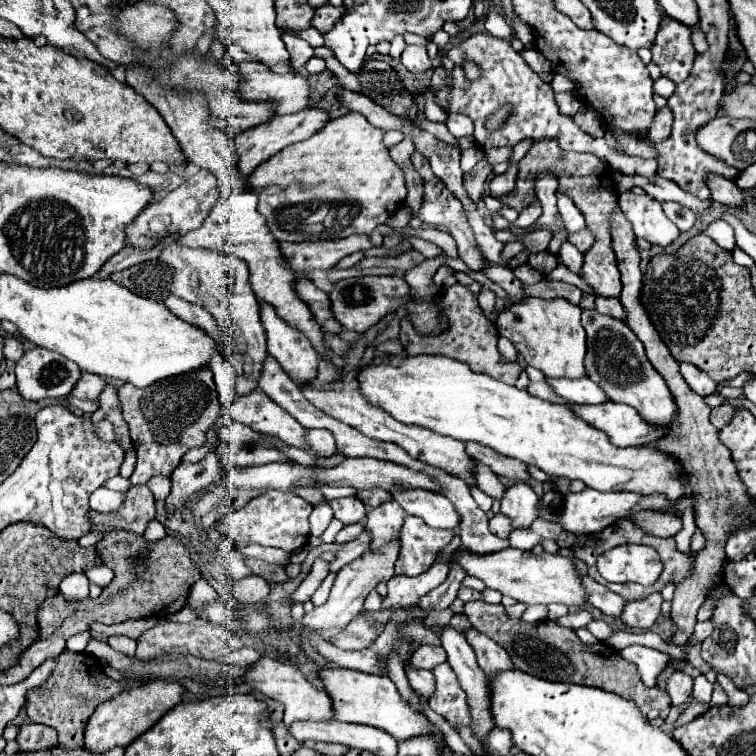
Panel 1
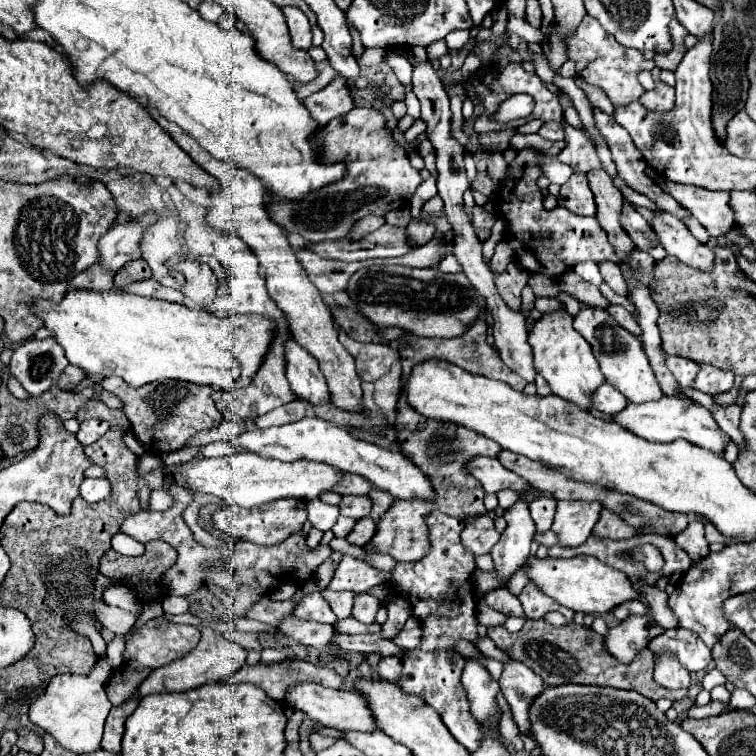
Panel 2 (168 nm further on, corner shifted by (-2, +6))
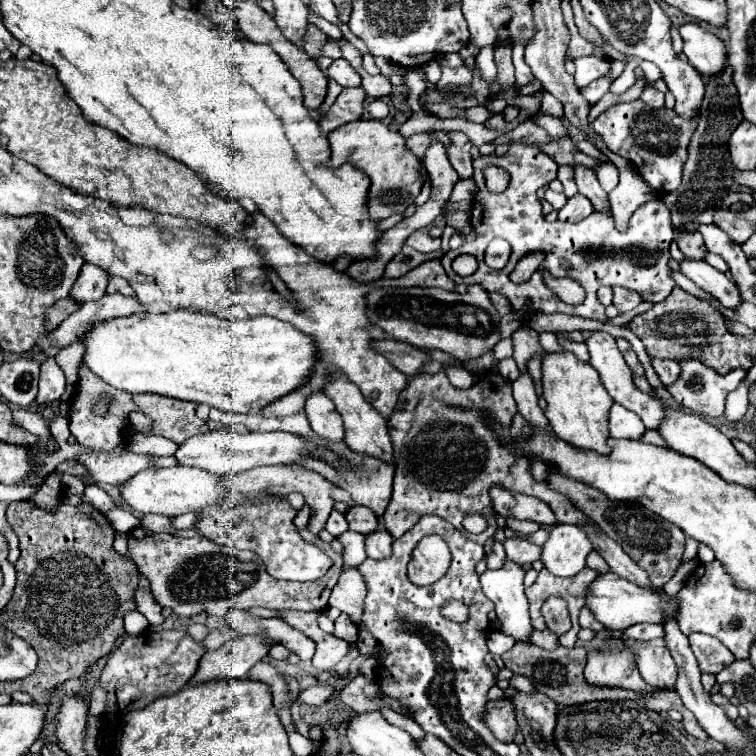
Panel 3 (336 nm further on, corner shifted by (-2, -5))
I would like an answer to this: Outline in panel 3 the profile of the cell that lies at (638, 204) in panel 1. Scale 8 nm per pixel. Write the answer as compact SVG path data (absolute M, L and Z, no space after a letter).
M686 256L680 262L680 272L686 278L690 278L696 286L710 292L714 298L718 298L722 302L722 306L732 310L732 308L738 308L742 304L742 298L736 290L736 284L730 282L726 278L726 274L718 272L716 268L712 268L704 260L688 260L688 256Z

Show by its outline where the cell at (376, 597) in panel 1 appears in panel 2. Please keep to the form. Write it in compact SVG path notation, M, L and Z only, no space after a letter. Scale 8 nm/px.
M356 593L352 617L356 617L362 623L374 623L378 609L380 609L380 601L376 597L368 593Z

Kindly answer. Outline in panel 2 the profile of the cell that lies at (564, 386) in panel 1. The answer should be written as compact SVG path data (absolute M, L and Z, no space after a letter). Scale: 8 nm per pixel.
M604 383L594 393L592 401L594 401L594 409L598 409L602 413L608 413L608 415L618 415L628 405L628 399L620 391L616 391L612 385L608 385L608 383Z

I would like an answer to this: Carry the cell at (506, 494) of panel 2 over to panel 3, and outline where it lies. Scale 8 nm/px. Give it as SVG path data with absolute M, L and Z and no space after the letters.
M506 518L506 524L512 528L512 530L518 530L518 532L522 532L522 534L534 534L538 528L540 528L540 524L536 524L536 522L530 522L530 520L516 520L516 518Z

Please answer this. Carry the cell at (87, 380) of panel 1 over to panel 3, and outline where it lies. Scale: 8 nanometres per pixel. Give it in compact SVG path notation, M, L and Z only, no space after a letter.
M54 358L44 360L42 364L42 374L40 374L40 390L36 396L36 402L40 406L56 402L64 396L66 392L66 376L60 370L60 366L56 364Z

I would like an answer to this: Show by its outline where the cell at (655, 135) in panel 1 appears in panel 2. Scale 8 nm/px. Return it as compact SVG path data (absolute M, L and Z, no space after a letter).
M654 67L652 69L652 79L656 83L656 87L652 91L646 91L642 93L640 97L640 103L652 111L666 111L666 109L672 109L674 105L674 87L666 85L660 81L660 69Z

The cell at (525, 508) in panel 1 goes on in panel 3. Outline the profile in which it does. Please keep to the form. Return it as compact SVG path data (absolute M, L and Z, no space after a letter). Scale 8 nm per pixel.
M506 560L498 570L486 570L480 576L480 584L482 592L496 606L494 610L502 622L502 632L510 634L516 640L528 642L532 626L528 616L528 600L522 586L524 576L526 570L522 564Z

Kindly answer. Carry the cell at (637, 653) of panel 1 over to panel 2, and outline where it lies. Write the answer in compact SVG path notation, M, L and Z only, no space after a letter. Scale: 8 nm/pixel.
M672 629L664 631L660 637L652 639L648 645L654 653L672 651L678 655L678 661L688 671L702 671L712 661L712 649L690 629Z

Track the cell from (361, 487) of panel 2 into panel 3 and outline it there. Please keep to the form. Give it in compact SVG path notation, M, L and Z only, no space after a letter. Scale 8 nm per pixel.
M262 466L262 468L252 468L252 470L246 470L246 472L240 472L240 474L230 474L226 476L224 480L228 484L228 488L236 488L240 492L260 492L264 488L270 488L272 492L280 492L280 496L286 496L290 492L300 492L306 500L306 506L312 510L312 516L310 516L310 522L308 522L308 530L318 536L322 530L324 530L324 524L332 512L332 490L334 490L334 484L324 478L322 474L318 472L312 472L304 466Z

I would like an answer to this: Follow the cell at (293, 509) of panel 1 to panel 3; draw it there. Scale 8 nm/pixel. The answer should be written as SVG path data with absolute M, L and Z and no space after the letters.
M228 498L222 506L204 508L198 530L216 544L234 546L238 550L252 550L266 564L266 570L272 578L282 580L316 580L326 574L332 566L332 560L316 546L304 542L294 526L296 510L288 504L286 498L264 500L260 504L240 504L234 498Z

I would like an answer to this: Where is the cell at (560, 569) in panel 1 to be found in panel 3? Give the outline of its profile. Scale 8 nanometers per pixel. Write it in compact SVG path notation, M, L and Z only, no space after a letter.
M606 572L598 578L594 578L584 596L584 606L594 614L594 618L606 628L606 630L626 630L632 624L638 622L656 622L660 624L664 618L664 612L668 616L676 614L676 598L666 596L664 592L654 592L648 588L640 588L614 572Z

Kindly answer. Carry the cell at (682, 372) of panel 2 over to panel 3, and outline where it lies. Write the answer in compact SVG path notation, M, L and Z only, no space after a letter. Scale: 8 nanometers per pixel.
M654 358L652 366L656 370L656 374L660 376L660 380L668 386L676 382L676 376L680 376L680 364L674 360L662 360L662 358Z

